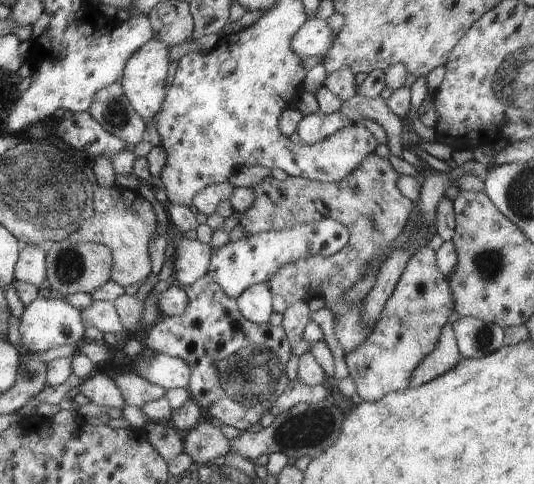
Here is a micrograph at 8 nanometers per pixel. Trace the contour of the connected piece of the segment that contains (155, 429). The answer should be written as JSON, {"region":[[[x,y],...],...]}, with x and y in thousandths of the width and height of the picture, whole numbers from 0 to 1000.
{"region":[[[281,870],[273,878],[279,915],[300,934],[307,946],[320,952],[345,934],[343,897],[315,872],[290,874]]]}

